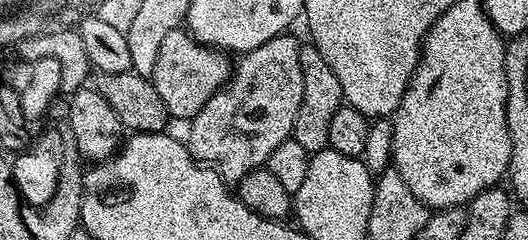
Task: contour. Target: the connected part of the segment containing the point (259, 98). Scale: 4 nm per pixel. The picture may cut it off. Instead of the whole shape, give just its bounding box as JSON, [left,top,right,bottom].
[187,33,303,185]

